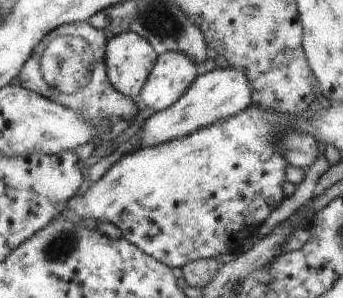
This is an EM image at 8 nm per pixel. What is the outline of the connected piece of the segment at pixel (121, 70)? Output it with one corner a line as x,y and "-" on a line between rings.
131,31
114,35
111,38
111,45
106,45
106,73
111,73
111,85
115,85
114,88
119,89
119,93
126,94
140,105
142,88
145,87
146,81
158,61
155,50
146,39

